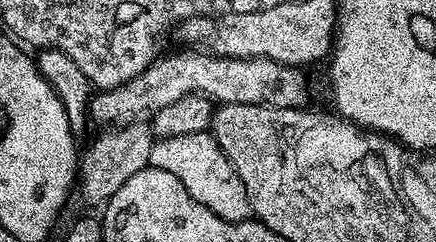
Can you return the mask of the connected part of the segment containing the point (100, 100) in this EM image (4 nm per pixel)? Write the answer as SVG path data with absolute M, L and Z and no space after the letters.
M187 50L183 54L158 57L139 76L114 90L94 93L89 101L88 117L101 128L116 128L134 120L149 120L188 94L205 94L217 104L278 106L284 110L305 108L309 102L309 82L304 69L279 64L270 58L226 58L220 54Z

